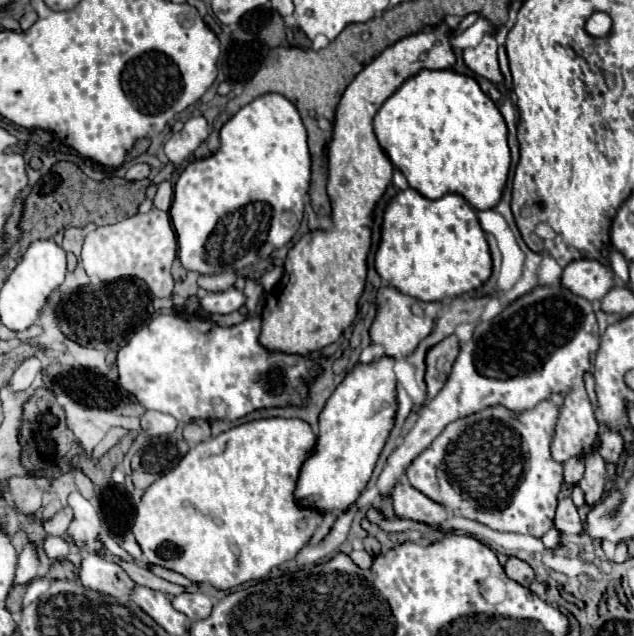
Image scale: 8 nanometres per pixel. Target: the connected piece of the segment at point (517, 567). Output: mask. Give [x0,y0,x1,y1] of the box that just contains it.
[505,558,535,586]

